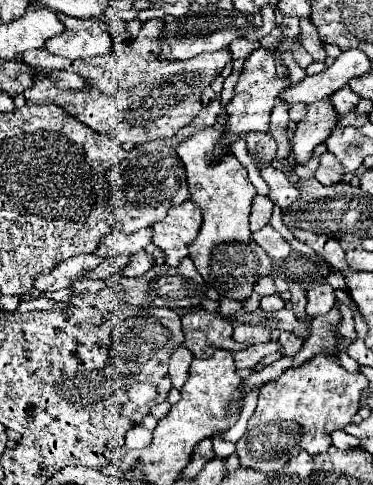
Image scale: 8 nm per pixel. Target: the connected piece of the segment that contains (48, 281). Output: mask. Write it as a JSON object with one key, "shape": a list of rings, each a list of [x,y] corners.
{"shape":[[[78,255],[72,259],[66,259],[64,263],[58,263],[50,273],[40,275],[34,281],[34,289],[46,293],[46,291],[60,291],[72,287],[76,281],[84,279],[88,271],[92,271],[96,265],[102,263],[102,257],[98,255]]]}

